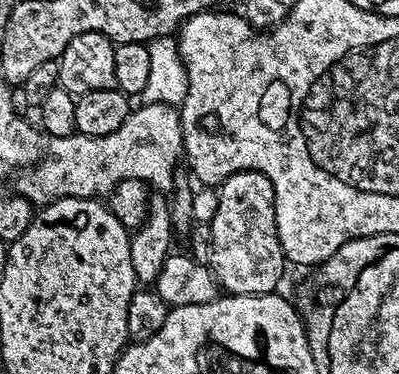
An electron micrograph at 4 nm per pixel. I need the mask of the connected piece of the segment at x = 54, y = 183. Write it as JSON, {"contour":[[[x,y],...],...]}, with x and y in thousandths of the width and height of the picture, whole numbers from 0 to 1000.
{"contour":[[[363,278],[338,286],[326,310],[281,358],[258,364],[140,364],[123,377],[120,412],[108,414],[93,439],[78,439],[73,449],[48,457],[40,511],[60,529],[70,529],[88,551],[113,551],[150,529],[266,529],[276,511],[301,487],[321,476],[361,481],[378,505],[398,516],[424,516],[439,500],[436,457],[446,449],[446,428],[459,425],[456,390],[456,313],[449,291],[416,278]]]}

